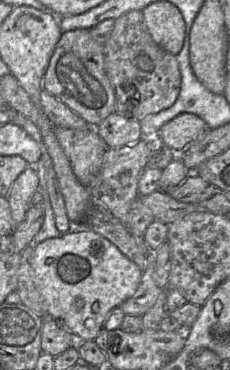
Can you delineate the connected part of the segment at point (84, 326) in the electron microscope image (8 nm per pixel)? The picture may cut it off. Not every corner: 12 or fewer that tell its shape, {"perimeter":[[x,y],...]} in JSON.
{"perimeter":[[88,227],[34,245],[47,316],[95,340],[143,276]]}

